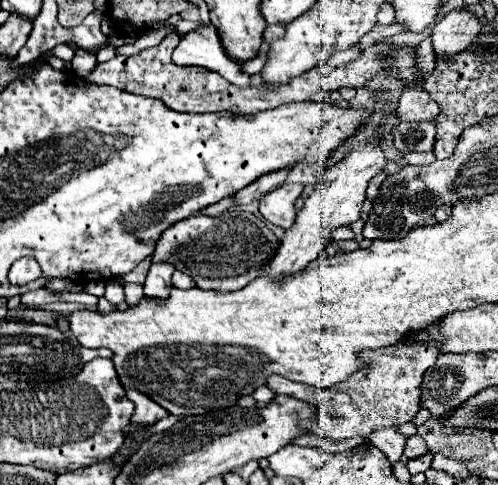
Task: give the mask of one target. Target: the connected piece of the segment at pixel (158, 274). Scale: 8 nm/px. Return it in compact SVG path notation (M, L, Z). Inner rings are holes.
M152 264L148 278L144 282L144 296L146 298L156 298L156 300L166 300L172 290L172 276L174 268L170 264Z

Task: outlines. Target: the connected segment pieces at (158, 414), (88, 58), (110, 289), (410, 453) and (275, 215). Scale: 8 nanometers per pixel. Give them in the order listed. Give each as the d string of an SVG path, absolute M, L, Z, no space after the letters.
M126 388L126 398L130 398L130 402L134 402L134 406L136 406L136 410L132 414L134 424L154 424L154 422L162 420L164 416L168 416L168 412L160 404L154 404L154 400L150 400L146 394L142 394L134 388Z
M76 52L74 60L72 60L72 68L74 72L78 72L80 76L88 76L94 68L96 68L96 56L90 52Z
M106 282L106 294L104 294L104 298L106 298L112 306L116 306L116 304L124 302L122 284L116 284L116 282Z
M414 434L406 440L406 446L404 446L404 456L406 458L412 460L412 458L418 458L418 456L424 456L426 452L428 452L428 446L418 434Z
M282 184L276 190L268 192L260 200L260 214L270 222L284 230L294 224L296 210L294 204L300 198L304 184Z

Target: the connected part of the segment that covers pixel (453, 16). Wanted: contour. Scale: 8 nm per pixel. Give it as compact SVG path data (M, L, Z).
M466 8L444 14L432 32L434 52L438 56L454 56L454 52L466 50L476 34L480 34L480 20Z

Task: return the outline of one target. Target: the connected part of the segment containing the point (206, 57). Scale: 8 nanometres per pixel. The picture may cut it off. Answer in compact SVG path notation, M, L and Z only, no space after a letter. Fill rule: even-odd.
M202 24L196 30L184 34L172 54L172 62L178 66L200 66L218 72L232 84L250 86L250 76L242 74L240 64L226 56L212 26Z

